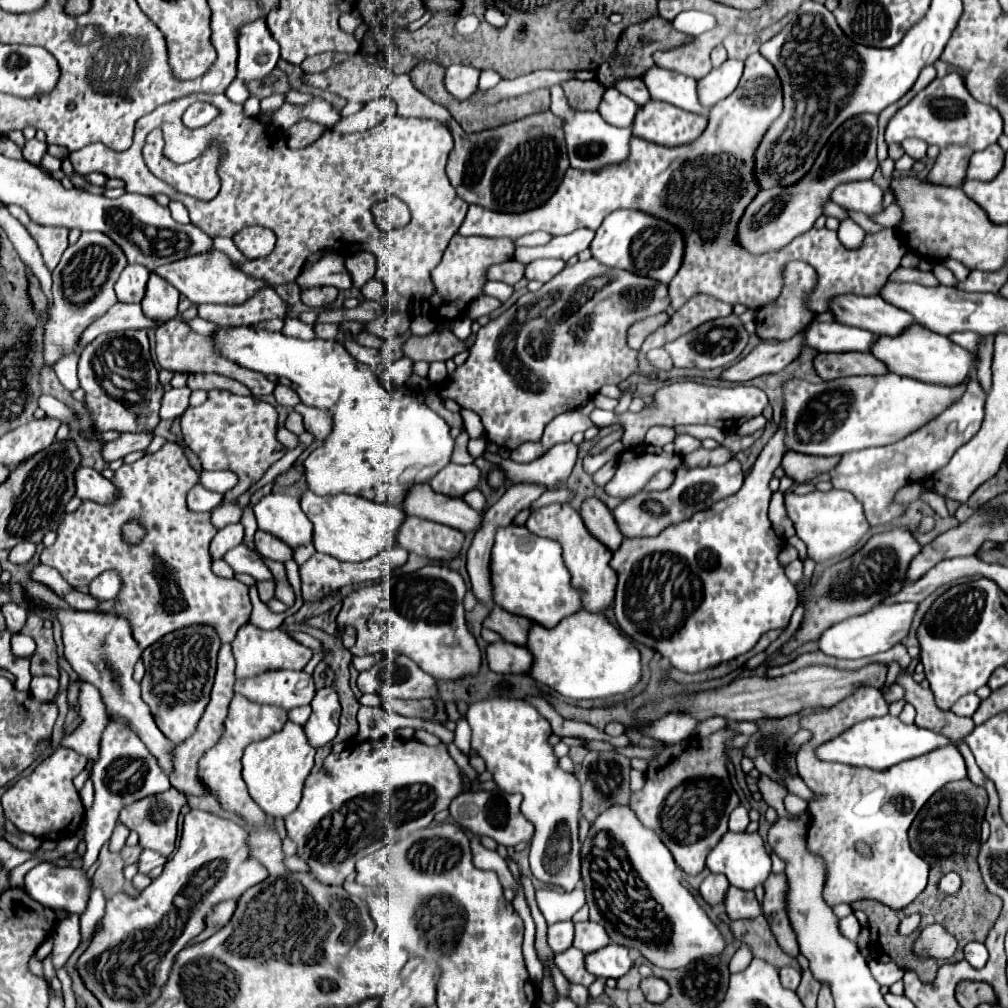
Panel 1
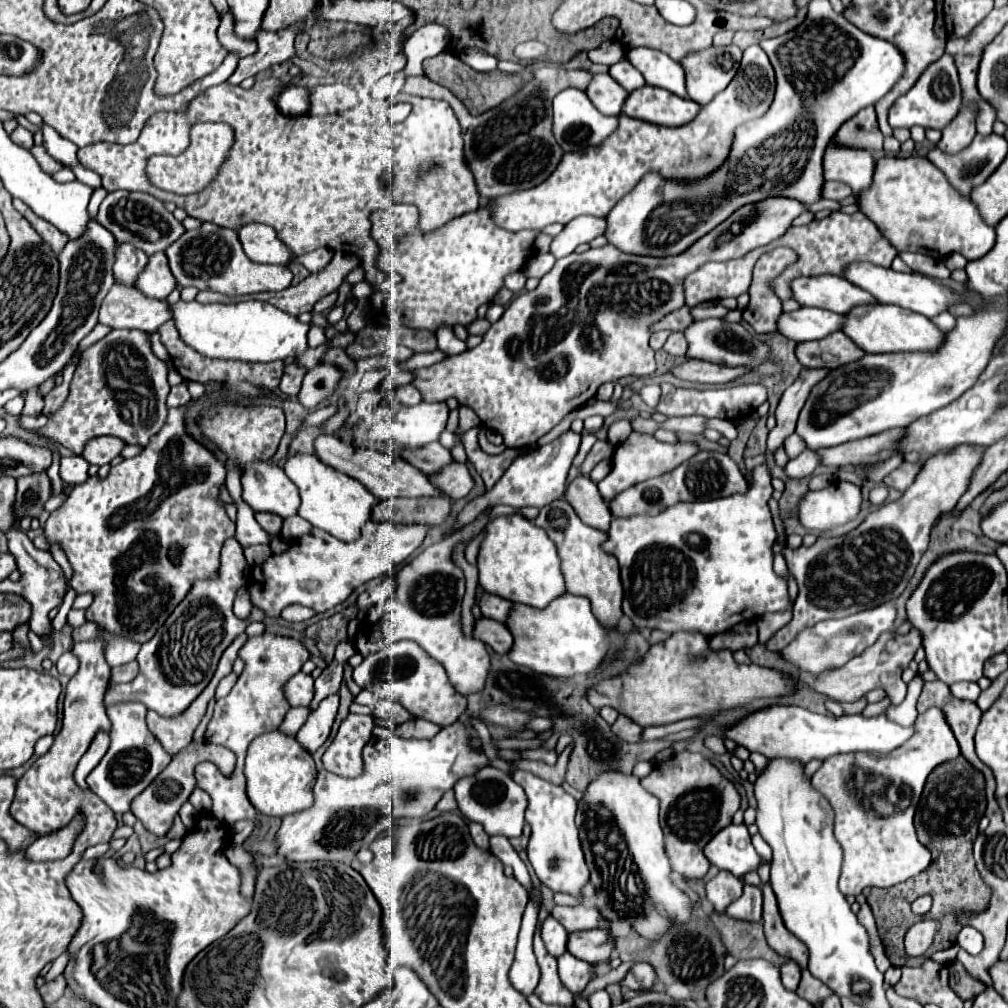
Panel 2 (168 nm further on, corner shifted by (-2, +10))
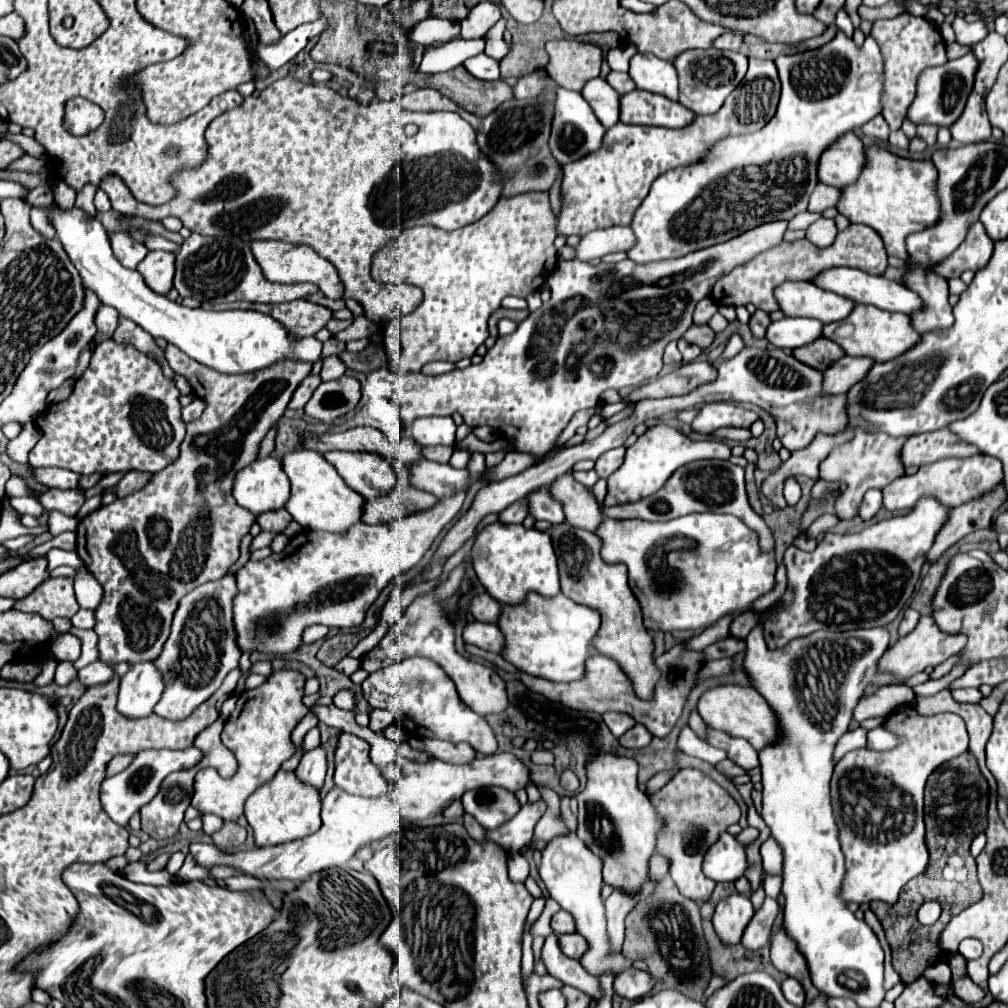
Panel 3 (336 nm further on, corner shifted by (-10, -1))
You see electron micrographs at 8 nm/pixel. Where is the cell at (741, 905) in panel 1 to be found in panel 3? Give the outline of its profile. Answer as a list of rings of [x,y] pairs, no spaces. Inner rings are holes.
[[[766,897],[762,907],[754,913],[750,923],[746,925],[744,935],[742,935],[742,945],[746,949],[760,949],[760,947],[768,945],[776,915],[778,915],[778,901]]]

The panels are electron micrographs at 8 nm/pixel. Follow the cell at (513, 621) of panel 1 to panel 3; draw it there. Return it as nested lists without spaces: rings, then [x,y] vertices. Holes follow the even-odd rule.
[[[484,593],[484,595],[478,595],[478,597],[472,599],[470,611],[478,621],[498,623],[500,613],[502,613],[502,605],[496,599],[492,599],[488,593]]]

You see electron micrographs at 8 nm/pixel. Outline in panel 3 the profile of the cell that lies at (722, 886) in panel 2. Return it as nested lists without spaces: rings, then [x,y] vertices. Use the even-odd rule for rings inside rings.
[[[732,893],[730,897],[722,899],[716,905],[712,923],[714,923],[718,937],[724,943],[740,943],[742,931],[748,925],[748,921],[752,919],[752,915],[754,915],[754,907],[752,907],[752,901],[748,899],[748,895]]]

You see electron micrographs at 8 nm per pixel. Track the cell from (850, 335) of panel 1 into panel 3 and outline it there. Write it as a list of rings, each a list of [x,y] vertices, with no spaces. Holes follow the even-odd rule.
[[[784,317],[782,321],[774,321],[768,331],[766,339],[780,349],[798,349],[810,345],[812,341],[822,337],[822,323],[818,319],[794,319]]]

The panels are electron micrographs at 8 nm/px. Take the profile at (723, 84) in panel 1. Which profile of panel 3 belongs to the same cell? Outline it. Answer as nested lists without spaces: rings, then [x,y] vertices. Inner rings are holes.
[[[696,49],[686,51],[674,59],[674,67],[680,79],[680,103],[694,111],[696,115],[716,113],[724,99],[740,85],[748,69],[748,57],[744,53],[734,51],[718,51],[718,49]]]

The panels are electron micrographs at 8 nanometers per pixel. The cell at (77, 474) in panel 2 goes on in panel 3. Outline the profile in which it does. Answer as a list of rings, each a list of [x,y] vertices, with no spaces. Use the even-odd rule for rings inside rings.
[[[46,467],[36,469],[38,481],[46,487],[58,487],[58,489],[76,489],[80,483],[80,475],[70,469],[58,469],[58,467]]]

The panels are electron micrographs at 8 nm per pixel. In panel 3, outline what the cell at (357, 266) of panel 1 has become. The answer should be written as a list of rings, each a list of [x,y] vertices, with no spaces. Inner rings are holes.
[[[252,241],[252,253],[254,253],[258,265],[262,267],[262,273],[266,275],[266,279],[270,279],[274,283],[312,281],[330,299],[340,299],[344,295],[344,287],[342,287],[336,267],[330,261],[322,259],[314,249],[310,249],[306,245],[290,245],[284,241]]]

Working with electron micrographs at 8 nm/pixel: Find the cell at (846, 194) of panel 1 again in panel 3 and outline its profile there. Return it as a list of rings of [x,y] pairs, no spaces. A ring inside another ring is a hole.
[[[846,133],[834,147],[828,147],[822,153],[818,165],[818,179],[832,187],[848,187],[858,181],[866,165],[866,149],[856,133]]]

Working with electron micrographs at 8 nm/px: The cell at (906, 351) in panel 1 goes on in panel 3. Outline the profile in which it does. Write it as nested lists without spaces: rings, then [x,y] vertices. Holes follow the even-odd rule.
[[[858,305],[850,313],[850,319],[842,319],[842,323],[830,323],[824,327],[824,337],[836,341],[846,355],[852,357],[870,357],[874,363],[884,363],[888,359],[896,359],[916,347],[922,335],[914,329],[912,319],[904,313],[882,311],[874,305]]]

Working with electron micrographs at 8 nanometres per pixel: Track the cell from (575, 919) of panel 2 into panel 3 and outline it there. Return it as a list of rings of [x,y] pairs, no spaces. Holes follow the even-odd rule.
[[[558,911],[552,917],[552,929],[556,935],[566,935],[566,933],[576,933],[576,921],[570,913],[566,911]]]

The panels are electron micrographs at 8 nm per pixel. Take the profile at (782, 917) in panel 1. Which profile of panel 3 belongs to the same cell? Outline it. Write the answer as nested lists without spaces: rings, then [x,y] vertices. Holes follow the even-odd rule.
[[[780,927],[780,931],[776,931],[770,937],[770,945],[772,945],[772,963],[774,963],[774,967],[778,971],[786,973],[788,977],[798,979],[802,983],[804,991],[806,991],[806,1003],[812,1001],[818,995],[818,989],[810,981],[806,959],[800,953],[796,941],[788,937],[784,927]]]

